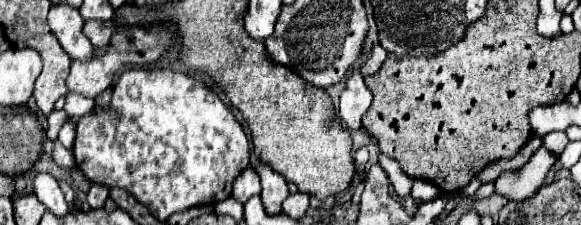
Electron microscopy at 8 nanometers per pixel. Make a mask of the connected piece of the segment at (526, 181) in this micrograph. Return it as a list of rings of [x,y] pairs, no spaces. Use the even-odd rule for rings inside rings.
[[[540,147],[522,169],[504,171],[496,179],[496,193],[506,197],[508,201],[524,201],[534,197],[542,187],[548,171],[556,165],[556,161],[556,153],[548,151],[546,147]]]

